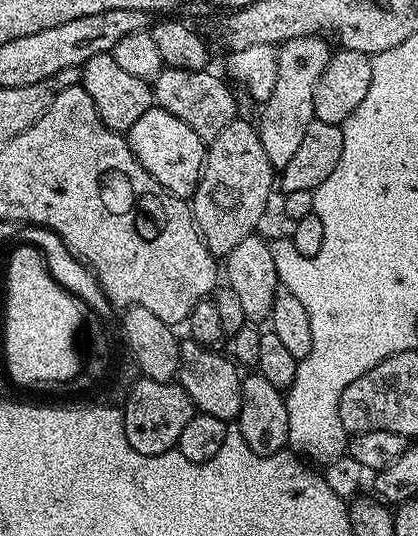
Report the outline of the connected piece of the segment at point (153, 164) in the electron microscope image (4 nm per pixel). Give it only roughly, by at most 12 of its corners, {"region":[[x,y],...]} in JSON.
{"region":[[152,107],[126,130],[161,187],[190,199],[205,143],[177,115]]}

